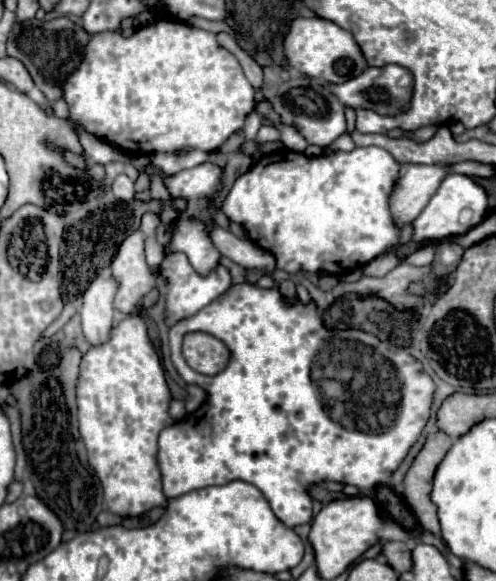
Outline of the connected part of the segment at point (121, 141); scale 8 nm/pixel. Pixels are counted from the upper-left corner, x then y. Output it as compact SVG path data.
M162 18L162 20L156 20L152 24L140 26L130 38L124 38L118 32L94 34L92 40L88 42L88 46L86 46L86 54L84 54L84 60L80 62L80 68L76 72L72 72L66 80L66 84L64 84L64 98L70 106L70 124L72 126L78 124L78 126L86 128L90 134L94 134L94 136L98 136L98 138L102 138L110 144L116 144L126 154L128 154L128 150L132 154L150 154L150 152L178 152L182 148L198 148L198 150L204 150L204 152L214 152L214 150L218 150L220 144L226 142L226 138L230 134L234 134L236 130L240 130L244 126L246 116L254 110L254 88L246 80L246 76L242 72L242 66L236 60L236 56L230 54L226 48L222 48L216 42L216 34L194 28L194 26L178 22L178 20L168 20L168 18Z

